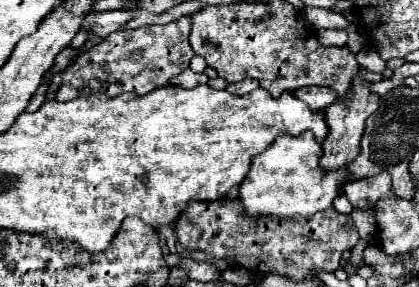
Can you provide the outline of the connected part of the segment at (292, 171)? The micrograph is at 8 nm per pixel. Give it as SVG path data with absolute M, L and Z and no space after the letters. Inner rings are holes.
M302 131L298 137L280 135L274 139L266 153L252 159L246 179L240 183L238 199L244 205L248 217L312 217L332 205L338 195L338 185L346 183L346 169L322 171L318 167L318 157L322 155L322 145L316 143L314 133Z

